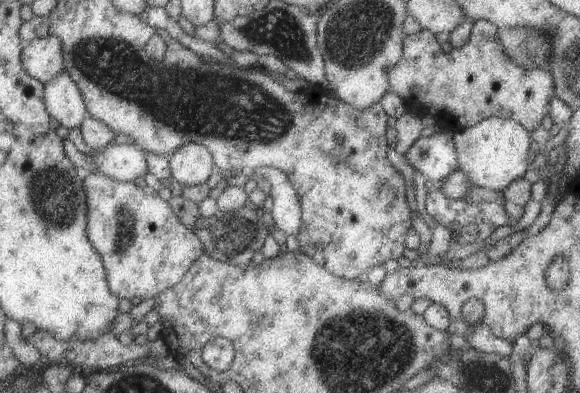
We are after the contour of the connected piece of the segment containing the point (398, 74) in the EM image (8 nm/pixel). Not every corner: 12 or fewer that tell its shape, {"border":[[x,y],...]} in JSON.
{"border":[[473,23],[444,52],[405,35],[391,89],[451,131],[496,116],[529,133],[553,74],[508,58],[497,26]]}

